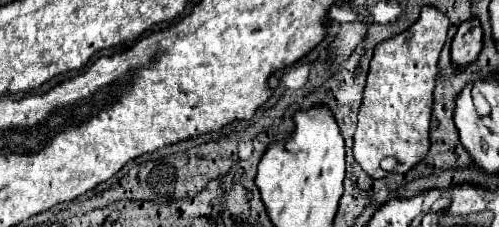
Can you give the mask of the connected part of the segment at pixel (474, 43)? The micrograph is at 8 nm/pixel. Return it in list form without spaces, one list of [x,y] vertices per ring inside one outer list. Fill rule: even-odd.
[[[473,16],[457,28],[457,34],[453,38],[451,60],[455,68],[463,68],[471,64],[481,52],[481,46],[483,46],[483,30],[481,30],[479,18]]]

